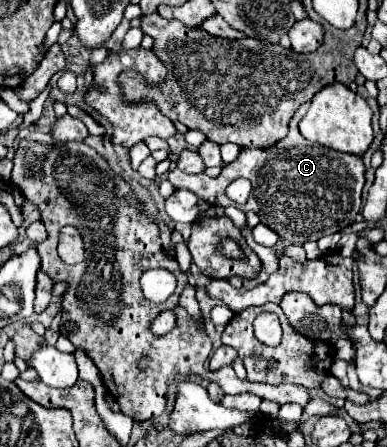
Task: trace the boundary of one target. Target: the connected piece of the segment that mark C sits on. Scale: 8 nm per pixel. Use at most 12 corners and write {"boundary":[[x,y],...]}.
{"boundary":[[298,121],[266,149],[242,149],[214,179],[168,171],[174,189],[244,213],[294,245],[360,213],[364,163],[306,141]]}

